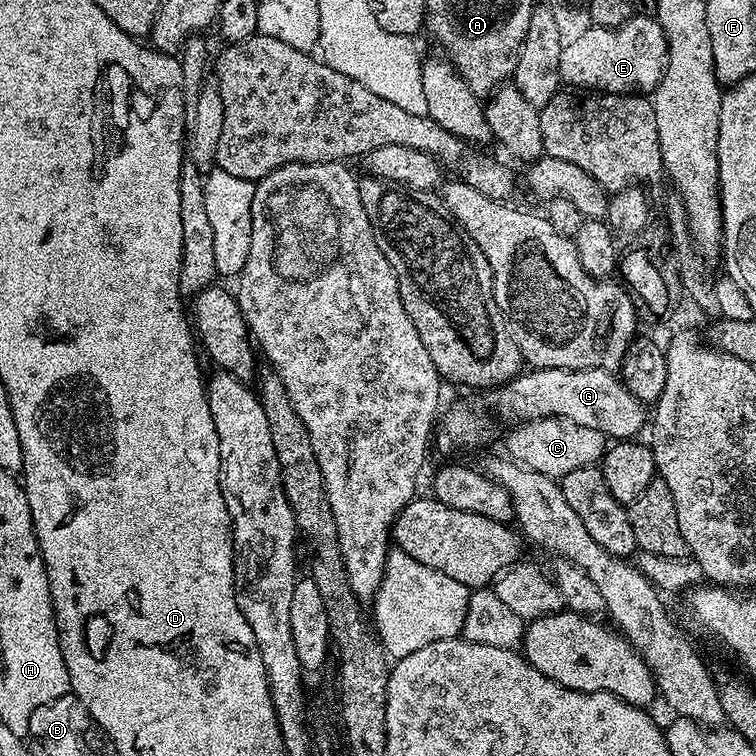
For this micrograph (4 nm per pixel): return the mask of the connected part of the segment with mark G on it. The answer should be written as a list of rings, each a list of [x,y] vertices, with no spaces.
[[[532,368],[508,381],[497,392],[500,393],[496,396],[496,408],[511,422],[560,416],[575,424],[590,426],[590,430],[603,432],[605,437],[616,442],[639,437],[640,427],[646,424],[645,405],[626,390],[619,375],[607,368]]]

